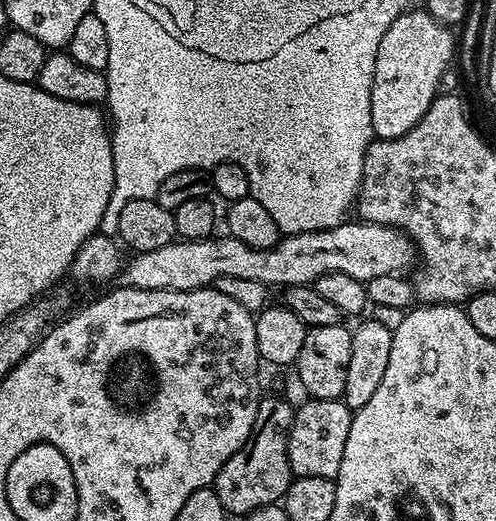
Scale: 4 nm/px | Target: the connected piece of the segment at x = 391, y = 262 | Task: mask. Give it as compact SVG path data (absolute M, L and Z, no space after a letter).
M343 221L332 229L300 233L282 237L272 248L253 248L243 241L231 237L211 237L197 241L175 241L164 245L164 249L140 251L133 256L134 260L127 262L120 272L120 283L124 287L148 289L149 291L191 291L201 287L217 284L220 277L245 277L247 281L260 281L267 288L285 289L288 287L304 287L312 285L320 277L328 273L348 273L348 277L356 277L362 283L367 283L372 277L384 277L405 272L405 267L413 268L416 263L416 248L400 227L389 227L379 223L365 221Z

